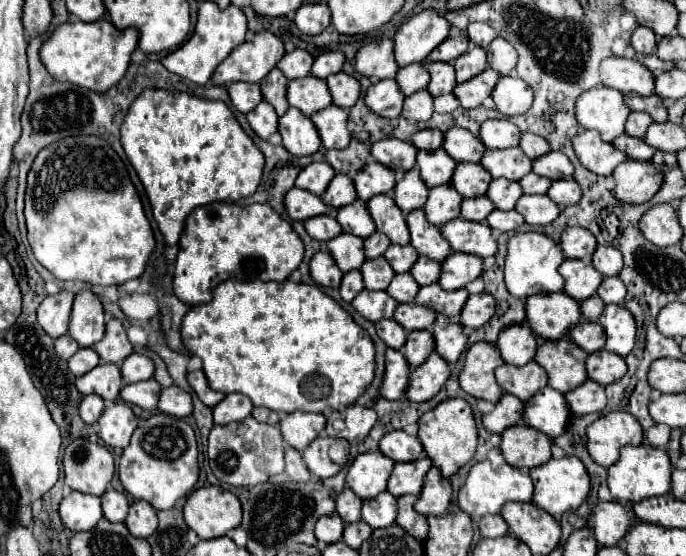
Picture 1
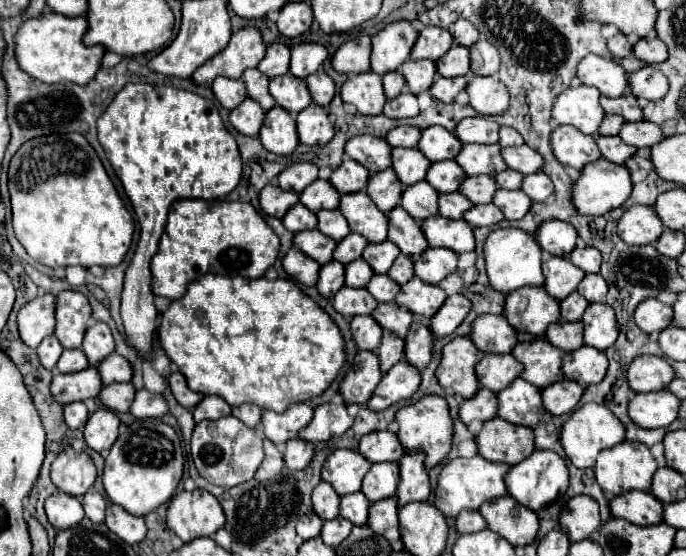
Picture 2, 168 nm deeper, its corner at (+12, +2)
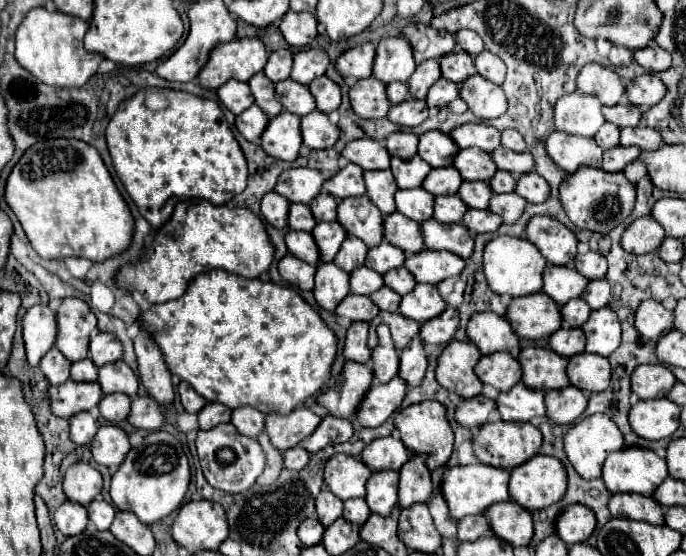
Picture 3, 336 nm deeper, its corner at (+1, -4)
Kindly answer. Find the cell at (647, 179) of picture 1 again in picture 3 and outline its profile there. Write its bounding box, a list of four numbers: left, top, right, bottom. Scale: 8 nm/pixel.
[561,167,635,233]

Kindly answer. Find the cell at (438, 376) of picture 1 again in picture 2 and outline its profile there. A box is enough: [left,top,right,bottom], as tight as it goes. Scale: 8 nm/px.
[368,361,420,411]

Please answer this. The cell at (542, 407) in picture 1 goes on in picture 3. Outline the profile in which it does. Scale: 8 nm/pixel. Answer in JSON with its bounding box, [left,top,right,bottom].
[499,383,545,421]

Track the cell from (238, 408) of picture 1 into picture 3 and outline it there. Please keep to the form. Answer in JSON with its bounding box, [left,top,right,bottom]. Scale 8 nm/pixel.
[199,403,231,429]

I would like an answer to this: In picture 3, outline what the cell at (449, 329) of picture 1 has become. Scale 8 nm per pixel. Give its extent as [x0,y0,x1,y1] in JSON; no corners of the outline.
[399,337,429,387]

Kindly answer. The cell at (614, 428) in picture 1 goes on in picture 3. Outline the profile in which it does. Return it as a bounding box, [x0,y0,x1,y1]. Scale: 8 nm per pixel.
[565,413,623,479]

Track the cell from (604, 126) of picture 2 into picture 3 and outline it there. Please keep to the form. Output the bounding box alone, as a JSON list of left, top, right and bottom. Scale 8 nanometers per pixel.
[597,123,619,149]

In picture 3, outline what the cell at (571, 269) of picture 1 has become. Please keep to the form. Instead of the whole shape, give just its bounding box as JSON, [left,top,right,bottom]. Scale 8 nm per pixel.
[543,265,587,305]

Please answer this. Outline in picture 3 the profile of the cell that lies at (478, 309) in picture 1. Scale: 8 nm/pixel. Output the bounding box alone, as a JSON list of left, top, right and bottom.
[419,307,459,343]

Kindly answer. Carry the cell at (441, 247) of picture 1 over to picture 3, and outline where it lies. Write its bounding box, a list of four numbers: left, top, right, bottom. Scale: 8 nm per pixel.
[383,211,423,253]

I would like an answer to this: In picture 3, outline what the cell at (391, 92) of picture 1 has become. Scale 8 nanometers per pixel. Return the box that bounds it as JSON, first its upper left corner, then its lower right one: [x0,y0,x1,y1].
[349,77,391,119]

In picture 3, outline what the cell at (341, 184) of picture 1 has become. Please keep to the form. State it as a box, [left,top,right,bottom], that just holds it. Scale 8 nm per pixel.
[309,193,337,221]

